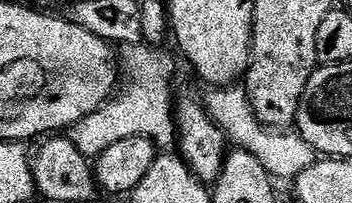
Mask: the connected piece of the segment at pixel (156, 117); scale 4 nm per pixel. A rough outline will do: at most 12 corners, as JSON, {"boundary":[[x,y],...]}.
{"boundary":[[117,51],[124,81],[68,136],[91,160],[128,136],[176,142],[174,58]]}

